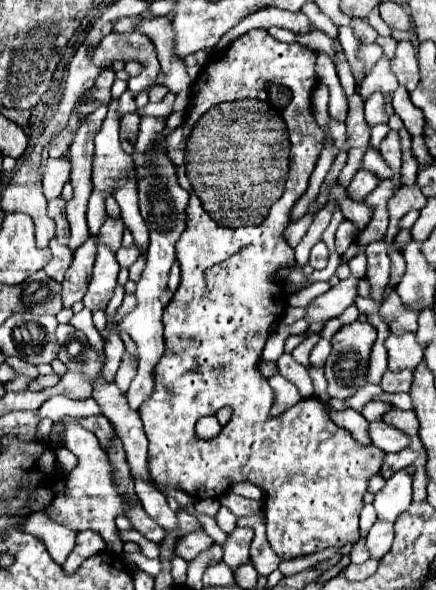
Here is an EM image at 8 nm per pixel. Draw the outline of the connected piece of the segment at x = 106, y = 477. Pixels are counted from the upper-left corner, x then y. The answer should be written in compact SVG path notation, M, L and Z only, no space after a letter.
M69 423L65 429L65 447L77 457L77 467L65 477L65 491L55 495L55 499L51 501L49 507L45 507L45 513L49 517L55 517L55 521L59 521L61 525L81 533L87 529L95 529L95 533L99 533L103 537L103 541L107 543L107 549L115 555L121 555L121 541L117 537L117 527L115 527L115 517L123 515L127 505L123 501L123 497L117 493L117 487L113 483L113 473L111 473L111 465L107 461L107 455L103 451L103 447L99 445L99 439L95 437L95 433L83 429L77 423Z

